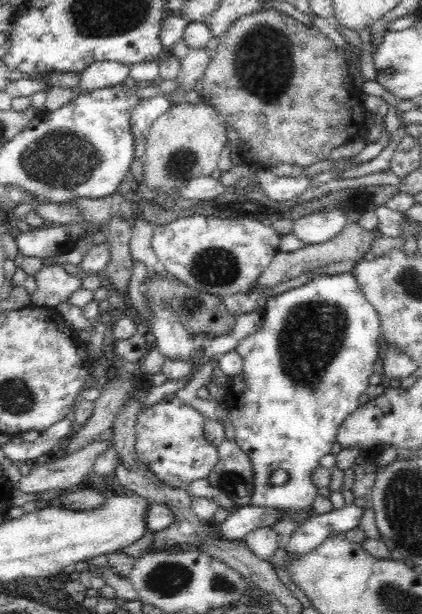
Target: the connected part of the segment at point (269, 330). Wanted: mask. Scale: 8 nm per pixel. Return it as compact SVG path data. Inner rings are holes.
M353 271L341 273L341 275L321 275L314 277L312 281L289 289L285 293L279 293L271 297L265 305L264 323L261 328L253 333L250 337L240 340L235 351L244 359L242 373L240 378L236 380L236 386L228 390L223 404L229 409L228 418L235 428L234 442L238 448L243 450L251 460L254 473L254 488L252 489L250 505L255 507L272 507L276 511L280 511L280 518L270 525L271 529L279 537L288 539L295 533L297 527L301 527L306 523L309 517L309 509L312 507L315 496L318 495L318 487L311 481L312 471L319 466L319 459L327 453L331 453L331 445L336 441L338 429L345 421L360 407L359 396L369 387L369 376L374 373L374 363L378 359L379 353L379 337L382 336L382 326L380 323L379 313L373 308L373 305L364 297L361 287L353 278ZM277 469L285 469L289 475L289 479L283 485L273 485L269 481L271 473Z

